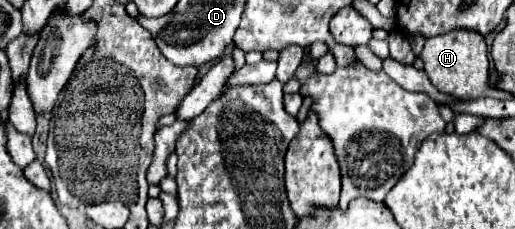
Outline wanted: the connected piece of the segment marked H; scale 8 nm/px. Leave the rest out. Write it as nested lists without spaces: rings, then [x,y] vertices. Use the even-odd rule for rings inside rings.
[[[452,30],[440,36],[434,36],[426,42],[420,58],[424,60],[424,70],[430,76],[430,82],[446,94],[452,94],[460,100],[476,100],[482,96],[494,96],[494,90],[488,88],[490,58],[488,46],[480,32],[472,30]]]

